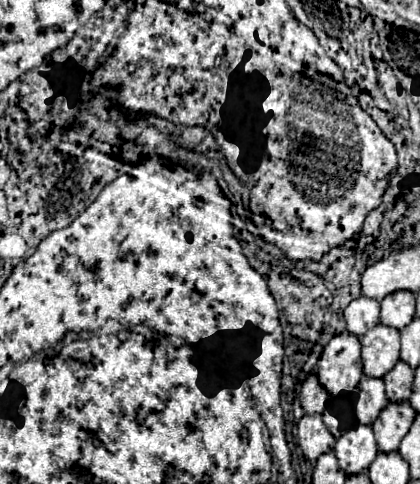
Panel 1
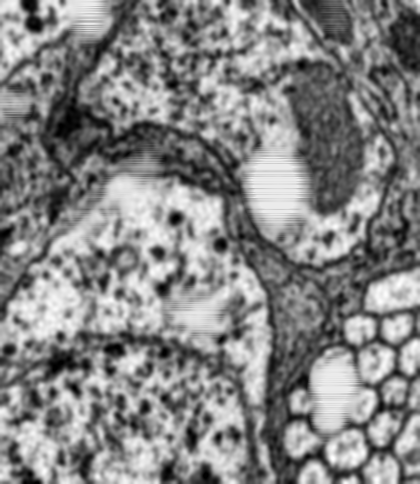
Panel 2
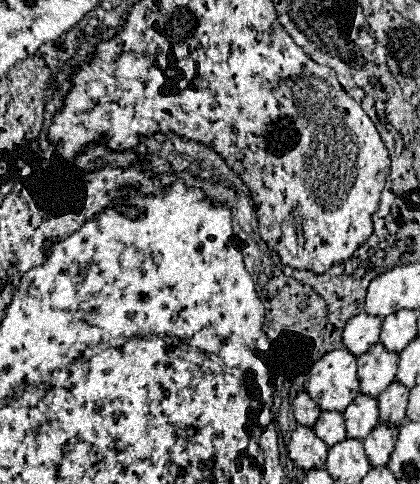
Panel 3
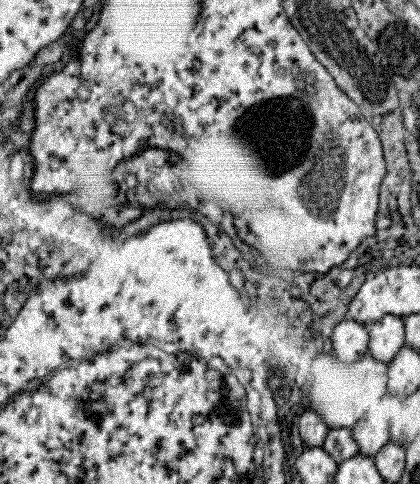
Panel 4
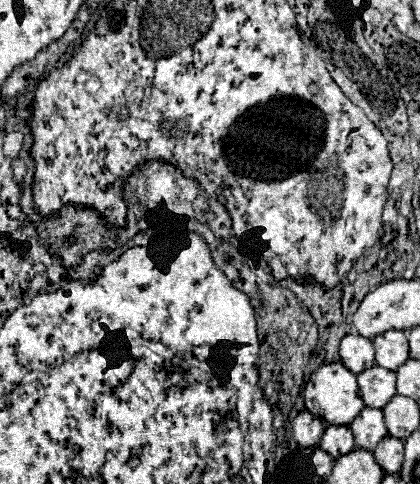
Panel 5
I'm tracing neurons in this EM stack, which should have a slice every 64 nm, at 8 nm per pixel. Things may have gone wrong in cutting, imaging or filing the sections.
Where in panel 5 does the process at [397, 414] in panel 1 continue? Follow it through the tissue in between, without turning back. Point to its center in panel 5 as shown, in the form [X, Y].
[389, 453]

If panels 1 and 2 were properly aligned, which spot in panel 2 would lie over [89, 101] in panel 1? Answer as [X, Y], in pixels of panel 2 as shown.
[81, 102]

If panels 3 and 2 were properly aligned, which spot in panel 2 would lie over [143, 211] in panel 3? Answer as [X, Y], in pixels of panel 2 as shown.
[135, 211]

